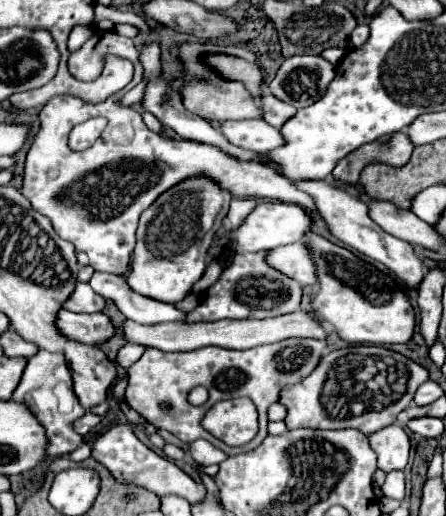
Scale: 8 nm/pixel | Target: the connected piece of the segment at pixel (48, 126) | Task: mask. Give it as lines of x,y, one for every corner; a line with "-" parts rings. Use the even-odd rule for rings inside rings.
119,91
117,95
111,95
109,99
105,99
103,103
97,103
97,105
85,103
83,99
73,97
73,95
53,97
39,113
41,131
37,133
37,137
35,137
29,153
27,153
25,169
23,169
21,193
31,201
35,211
39,211
41,215
45,215
51,221
51,225
55,227
55,231
61,239
73,243
77,251
83,251
89,255
91,267
95,271
125,275
129,269
133,247
135,247
135,231
137,231
139,215
163,191
171,189
175,183
179,183
191,175
207,175
235,197
277,199
277,201
295,203
295,205
301,205
303,209
315,211
315,203
307,193
293,187
285,177
277,175
269,167
263,167
259,163
245,163
245,161
233,159
227,153
223,153
221,149
205,145
205,143
195,143
195,141
187,141
187,139
167,139
167,137
161,137
161,135
149,131
141,119
141,115
133,107
121,107
119,99
125,93
127,91
-
99,115
109,119
103,135
93,143
93,147
79,151
79,153
71,151
67,147
69,131
77,123
83,123
89,117
99,117

